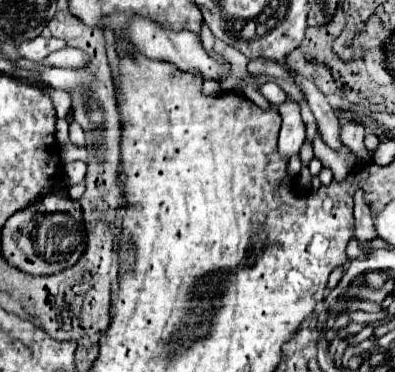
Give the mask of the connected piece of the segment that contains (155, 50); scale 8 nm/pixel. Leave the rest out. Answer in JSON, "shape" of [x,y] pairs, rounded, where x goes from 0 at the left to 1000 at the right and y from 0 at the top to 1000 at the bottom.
{"shape":[[[334,48],[329,54],[329,70],[324,70],[324,97],[334,102],[339,113],[339,129],[359,145],[370,145],[375,156],[385,161],[420,161],[420,167],[435,167],[446,172],[456,188],[466,194],[481,194],[481,199],[496,199],[506,210],[532,210],[532,215],[552,215],[557,204],[577,199],[582,194],[582,177],[577,172],[557,172],[547,161],[537,161],[511,113],[501,108],[496,91],[486,86],[446,86],[446,81],[430,81],[430,75],[410,75],[400,65],[390,65],[385,54],[375,48]]]}

